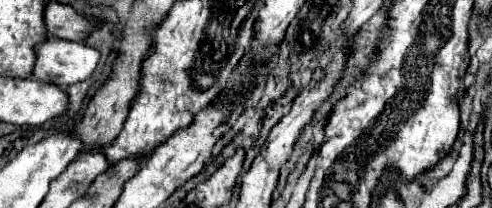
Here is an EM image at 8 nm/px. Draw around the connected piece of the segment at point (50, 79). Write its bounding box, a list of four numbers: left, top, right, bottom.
[34,37,100,87]

